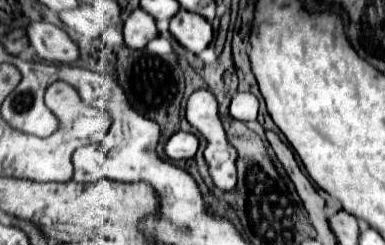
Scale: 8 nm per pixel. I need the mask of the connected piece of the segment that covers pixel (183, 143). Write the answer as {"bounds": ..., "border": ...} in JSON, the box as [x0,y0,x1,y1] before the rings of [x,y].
{"bounds":[166,131,198,161],"border":[[[178,131],[170,137],[170,141],[166,143],[166,155],[174,161],[180,161],[180,159],[192,159],[198,151],[198,137],[192,135],[192,133],[184,133],[184,131]]]}

